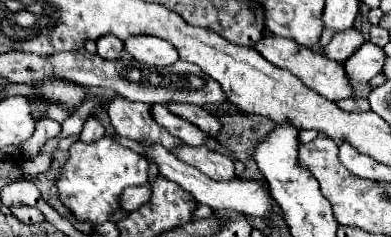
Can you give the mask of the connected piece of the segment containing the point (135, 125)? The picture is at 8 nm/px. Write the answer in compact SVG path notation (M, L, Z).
M116 95L114 99L108 101L108 117L110 117L110 123L116 129L116 133L122 137L130 137L134 141L160 143L168 151L182 143L182 141L178 141L178 137L172 137L166 129L162 129L154 121L152 105L148 105L148 103L130 101L126 97Z

